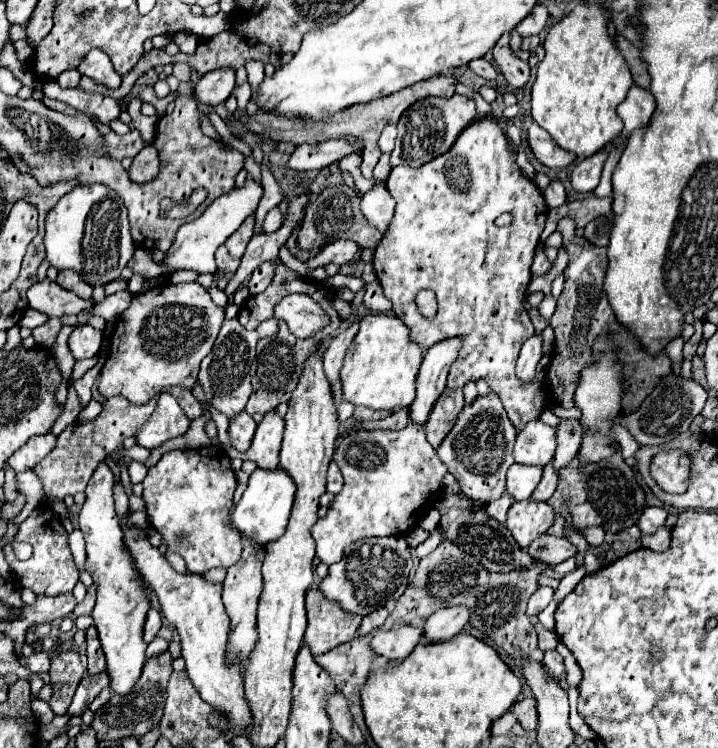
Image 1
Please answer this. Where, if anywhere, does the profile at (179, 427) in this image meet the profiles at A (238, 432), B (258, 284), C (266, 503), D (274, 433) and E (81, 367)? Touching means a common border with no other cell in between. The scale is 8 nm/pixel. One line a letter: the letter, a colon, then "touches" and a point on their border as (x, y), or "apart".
A: apart
B: apart
C: apart
D: apart
E: apart

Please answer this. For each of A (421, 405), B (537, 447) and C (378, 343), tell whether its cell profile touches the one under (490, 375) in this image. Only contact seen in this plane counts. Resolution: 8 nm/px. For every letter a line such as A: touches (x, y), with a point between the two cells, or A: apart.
A: touches (456, 356)
B: touches (527, 423)
C: touches (409, 330)

